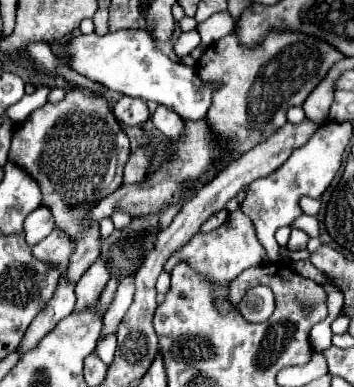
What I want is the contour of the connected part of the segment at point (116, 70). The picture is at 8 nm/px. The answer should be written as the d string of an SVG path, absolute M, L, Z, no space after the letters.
M118 29L106 35L80 35L70 41L68 61L64 61L76 73L106 85L112 91L154 101L176 111L184 121L198 121L206 117L210 103L210 87L204 85L194 67L184 67L170 61L154 41L152 31L142 29Z

